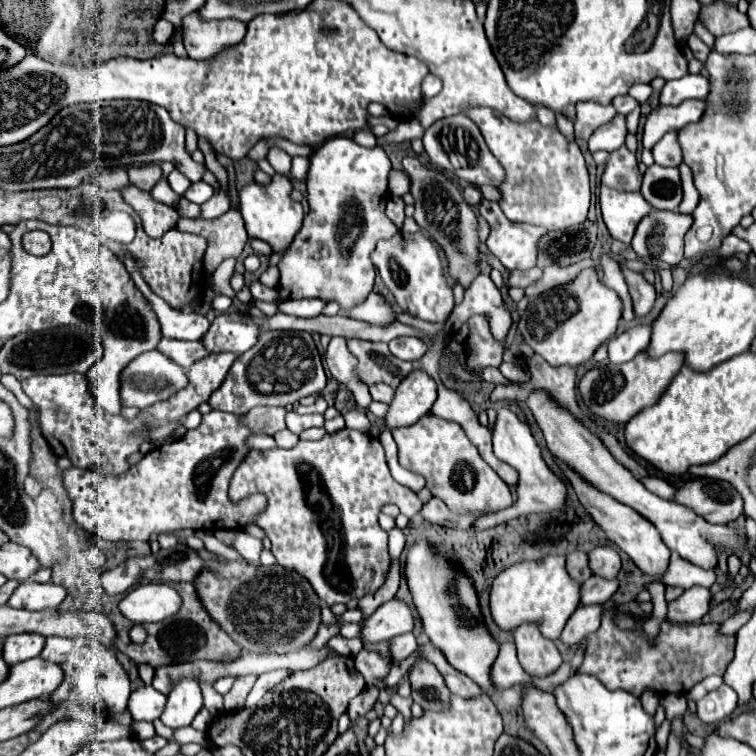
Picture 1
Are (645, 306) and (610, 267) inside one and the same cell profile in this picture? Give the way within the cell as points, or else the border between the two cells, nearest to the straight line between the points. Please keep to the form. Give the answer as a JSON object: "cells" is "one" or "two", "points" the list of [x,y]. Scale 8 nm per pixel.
{"cells":"two","points":[[622,265],[621,272],[623,272],[625,282],[627,283],[628,291],[632,300],[632,307],[637,319]]}

